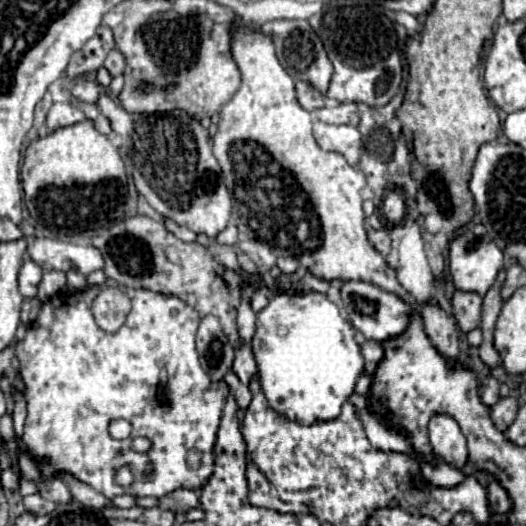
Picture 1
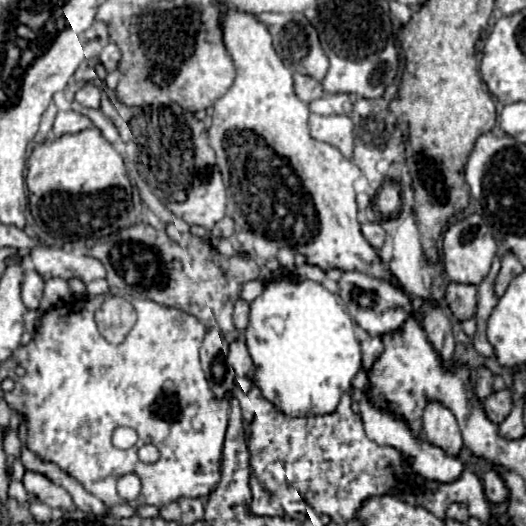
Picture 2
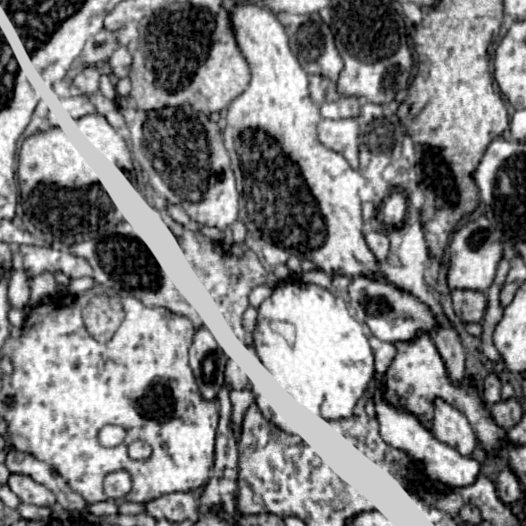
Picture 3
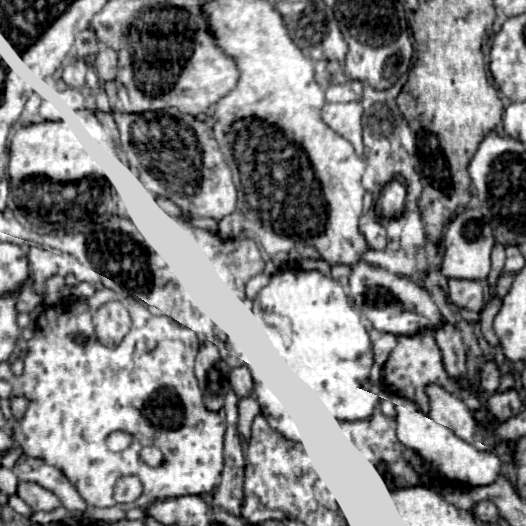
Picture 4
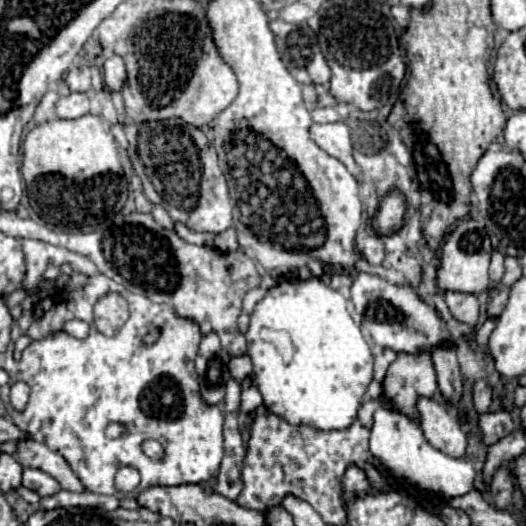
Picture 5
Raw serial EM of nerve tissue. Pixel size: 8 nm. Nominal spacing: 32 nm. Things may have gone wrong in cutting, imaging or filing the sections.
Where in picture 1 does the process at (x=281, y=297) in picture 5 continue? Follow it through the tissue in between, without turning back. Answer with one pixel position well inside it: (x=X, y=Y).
(x=305, y=353)

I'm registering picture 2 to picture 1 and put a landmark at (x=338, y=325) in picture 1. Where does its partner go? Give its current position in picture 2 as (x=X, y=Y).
(x=333, y=316)

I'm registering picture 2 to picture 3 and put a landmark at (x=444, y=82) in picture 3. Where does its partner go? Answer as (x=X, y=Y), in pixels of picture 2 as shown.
(x=432, y=78)

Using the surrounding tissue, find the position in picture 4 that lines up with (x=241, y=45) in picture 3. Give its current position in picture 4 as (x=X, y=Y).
(x=227, y=45)

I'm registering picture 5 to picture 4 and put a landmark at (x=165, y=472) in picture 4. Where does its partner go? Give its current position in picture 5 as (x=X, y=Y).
(x=162, y=463)

